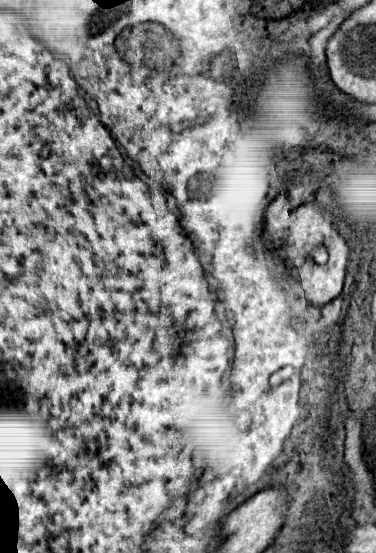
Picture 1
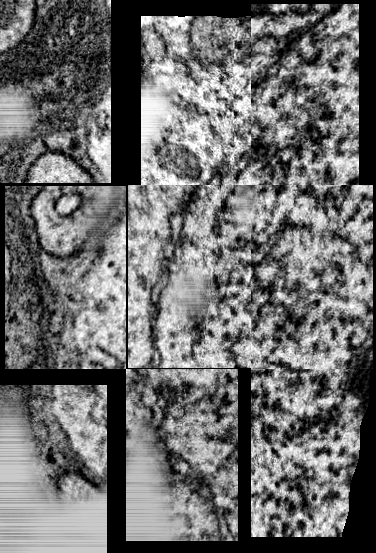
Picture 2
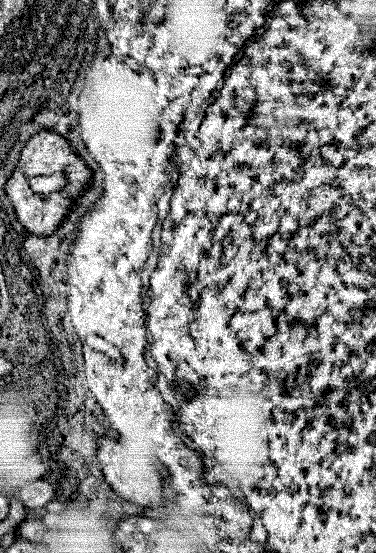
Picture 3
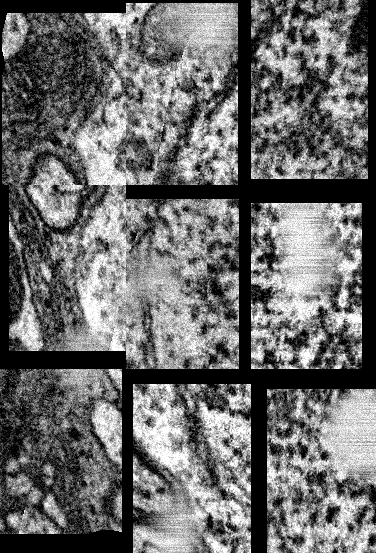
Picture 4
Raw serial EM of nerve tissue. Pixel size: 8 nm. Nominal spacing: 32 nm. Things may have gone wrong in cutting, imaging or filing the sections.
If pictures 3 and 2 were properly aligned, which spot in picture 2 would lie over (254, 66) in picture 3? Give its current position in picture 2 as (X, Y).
(264, 104)

